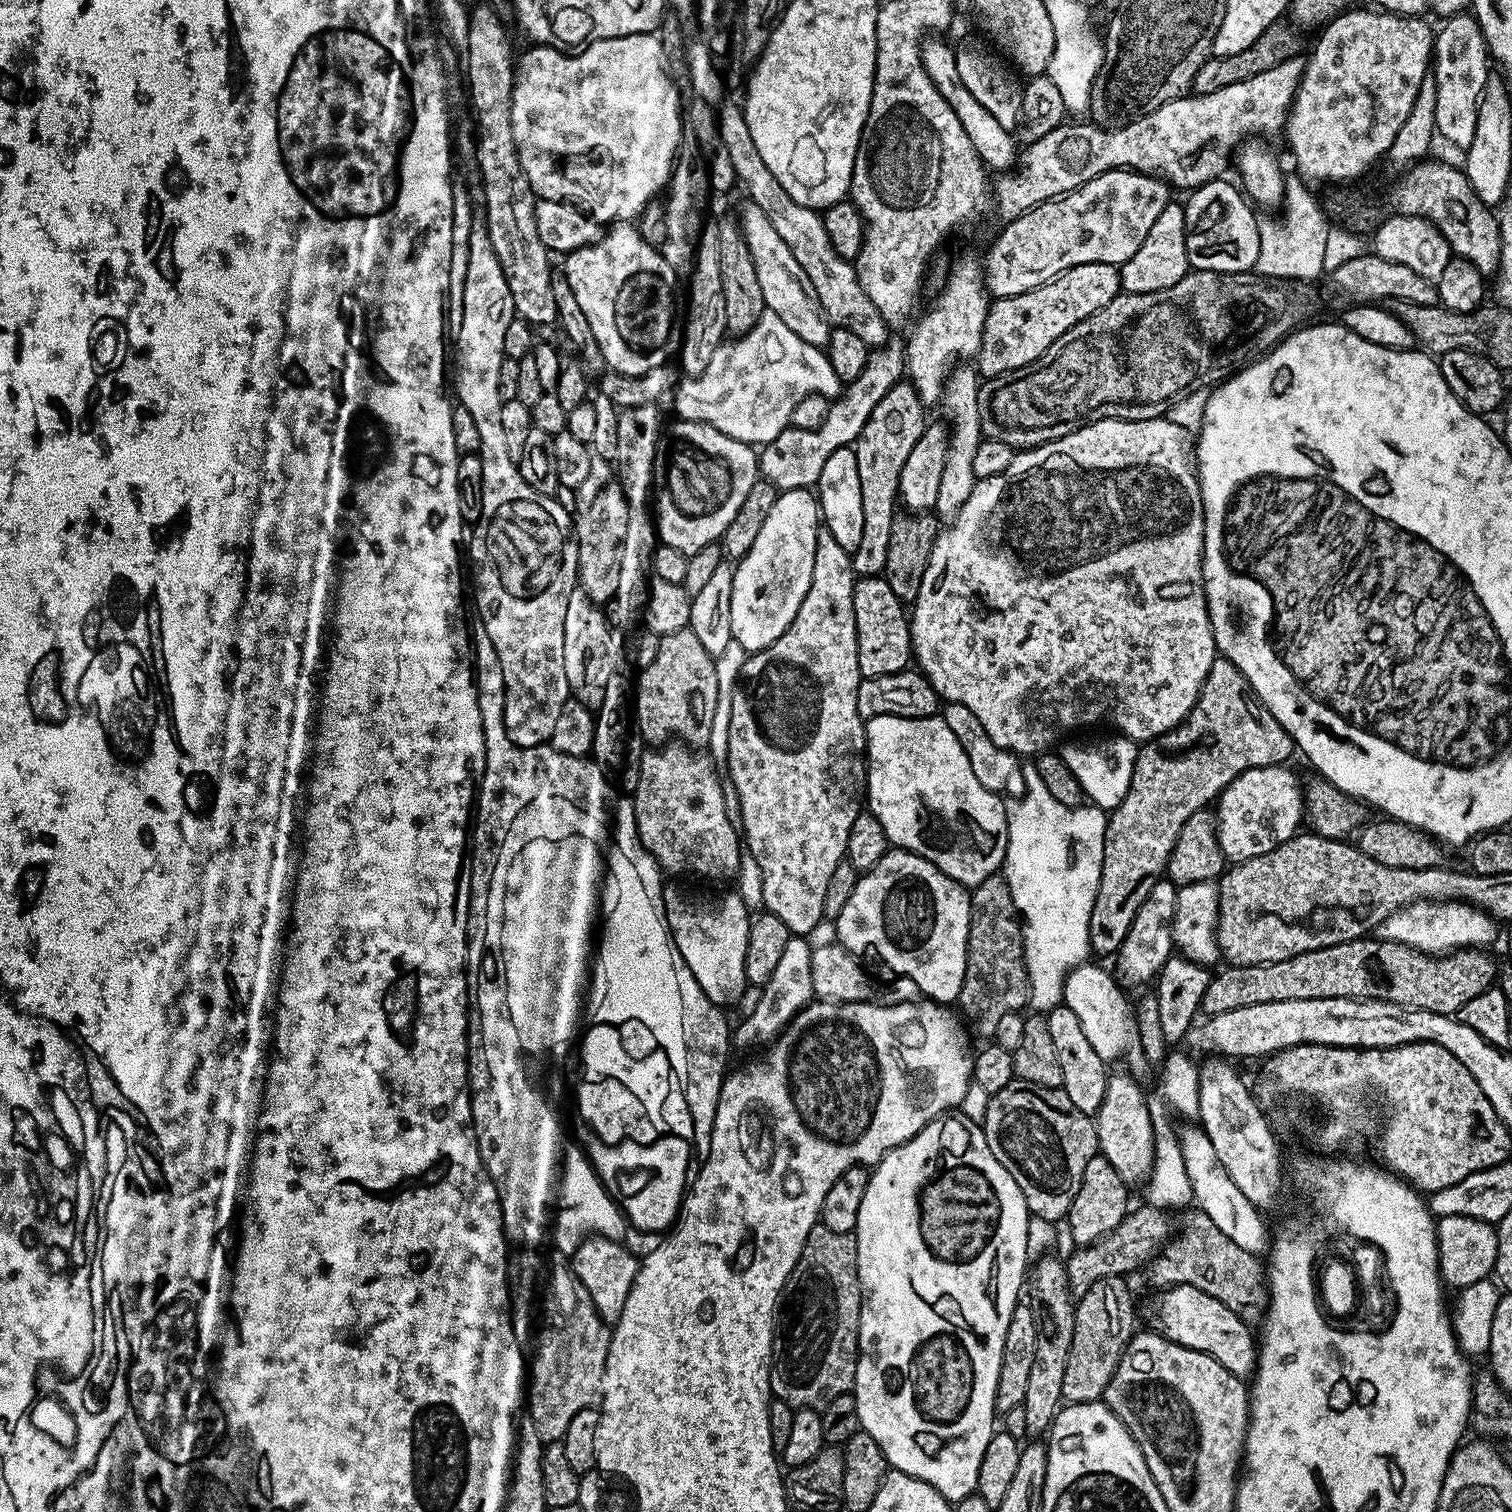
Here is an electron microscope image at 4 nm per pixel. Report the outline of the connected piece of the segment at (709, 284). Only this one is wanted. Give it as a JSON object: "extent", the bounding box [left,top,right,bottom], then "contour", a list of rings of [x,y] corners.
{"extent":[678,226,726,377],"contour":[[[708,226],[700,234],[700,243],[696,245],[696,265],[692,268],[690,283],[686,288],[688,310],[684,322],[684,341],[680,343],[678,361],[688,371],[689,377],[699,376],[710,366],[714,350],[725,343],[726,297],[722,295],[722,265],[718,259],[718,227]]]}

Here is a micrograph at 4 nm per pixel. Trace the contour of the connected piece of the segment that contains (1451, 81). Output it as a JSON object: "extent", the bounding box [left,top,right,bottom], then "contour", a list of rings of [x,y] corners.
{"extent":[1430,16,1490,150],"contour":[[[1450,16],[1441,24],[1444,25],[1440,32],[1438,28],[1434,36],[1434,63],[1430,68],[1431,75],[1436,78],[1438,96],[1436,130],[1441,141],[1449,140],[1454,147],[1466,150],[1470,142],[1474,142],[1480,95],[1490,75],[1490,57],[1475,16]]]}

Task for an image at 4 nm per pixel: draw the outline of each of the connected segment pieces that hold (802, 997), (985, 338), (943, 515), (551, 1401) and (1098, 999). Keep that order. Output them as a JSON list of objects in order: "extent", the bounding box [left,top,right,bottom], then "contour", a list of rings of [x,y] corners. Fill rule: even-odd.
[{"extent":[734,936,814,1048],"contour":[[[793,936],[786,942],[784,953],[778,961],[774,974],[770,974],[770,982],[762,985],[761,998],[754,1014],[743,1017],[734,1028],[734,1044],[740,1048],[756,1048],[759,1044],[771,1045],[772,1041],[788,1027],[788,1024],[798,1015],[814,997],[814,977],[810,974],[810,960],[813,945],[805,937]]]},{"extent":[979,262,1121,378],"contour":[[[1086,262],[1029,292],[993,299],[988,306],[986,326],[980,339],[979,375],[984,378],[1001,376],[1003,372],[1013,372],[1034,363],[1059,336],[1066,334],[1066,330],[1102,310],[1102,306],[1119,296],[1121,291],[1117,265]]]},{"extent":[934,362,982,522],"contour":[[[964,362],[953,367],[948,373],[947,380],[944,381],[942,409],[944,408],[945,414],[948,415],[946,420],[950,425],[950,435],[946,450],[946,466],[942,470],[942,483],[938,486],[938,498],[934,509],[935,515],[944,522],[951,522],[958,514],[958,510],[962,510],[977,481],[974,474],[974,454],[977,453],[982,439],[978,410],[978,394],[982,380],[977,369],[973,365],[971,368],[968,364],[971,363]]]},{"extent":[508,1250,612,1445],"contour":[[[540,1250],[516,1251],[508,1262],[508,1290],[512,1329],[526,1361],[526,1416],[532,1421],[541,1445],[554,1444],[563,1441],[566,1426],[570,1426],[578,1410],[596,1408],[604,1397],[606,1354],[612,1338],[609,1325],[596,1313],[586,1286],[582,1286],[563,1255],[556,1254],[548,1261]]]},{"extent":[1064,962,1144,1068],"contour":[[[1093,962],[1079,964],[1066,978],[1064,983],[1064,1004],[1074,1010],[1082,1032],[1094,1046],[1098,1058],[1112,1062],[1119,1058],[1123,1052],[1133,1048],[1132,1064],[1136,1068],[1144,1068],[1143,1050],[1138,1047],[1139,1034],[1136,1032],[1136,1020],[1133,1011],[1128,1008],[1128,1000],[1124,997],[1125,989],[1118,983],[1115,975],[1104,968],[1099,968]],[[1124,991],[1124,992],[1123,992]]]}]

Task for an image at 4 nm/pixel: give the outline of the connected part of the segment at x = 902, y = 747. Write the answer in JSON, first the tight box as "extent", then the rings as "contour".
{"extent":[864,714,1009,886],"contour":[[[937,714],[926,718],[875,716],[865,723],[864,736],[868,739],[868,747],[866,749],[868,762],[866,808],[867,811],[874,814],[874,818],[878,818],[878,822],[882,822],[882,830],[886,830],[886,838],[889,845],[903,848],[905,852],[913,852],[922,858],[926,858],[931,864],[938,866],[938,870],[942,870],[942,874],[954,878],[959,884],[965,886],[978,885],[986,878],[997,875],[1001,871],[1004,855],[1008,849],[1009,809],[1007,807],[1004,809],[1005,801],[1001,797],[990,790],[986,790],[986,786],[982,786],[982,782],[978,782],[974,769],[970,767],[970,758],[966,758],[966,750],[962,750],[962,742],[958,742],[958,738],[954,738],[954,730],[950,730],[950,726],[946,726],[943,715]]]}

